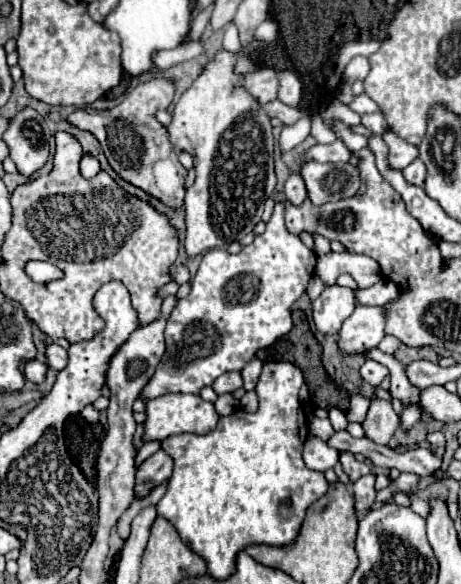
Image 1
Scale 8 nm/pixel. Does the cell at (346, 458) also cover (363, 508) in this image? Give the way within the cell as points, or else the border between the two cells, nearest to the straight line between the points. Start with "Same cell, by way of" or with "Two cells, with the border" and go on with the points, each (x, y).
Two cells, with the border (350, 486), (354, 485), (354, 482), (356, 482), (356, 480), (359, 480), (362, 476), (367, 476), (369, 473), (371, 473)

